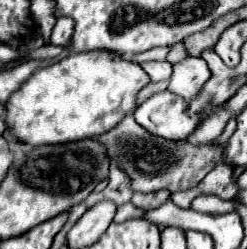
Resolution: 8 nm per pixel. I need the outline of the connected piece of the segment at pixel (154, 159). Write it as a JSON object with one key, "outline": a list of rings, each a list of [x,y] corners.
{"outline":[[[131,114],[123,118],[123,122],[119,122],[119,126],[115,126],[113,130],[97,136],[97,140],[105,146],[107,158],[129,176],[131,190],[137,192],[155,192],[165,186],[169,192],[187,190],[223,160],[223,148],[217,148],[213,144],[197,148],[187,142],[171,142],[165,138],[157,138],[139,124],[135,124]]]}

